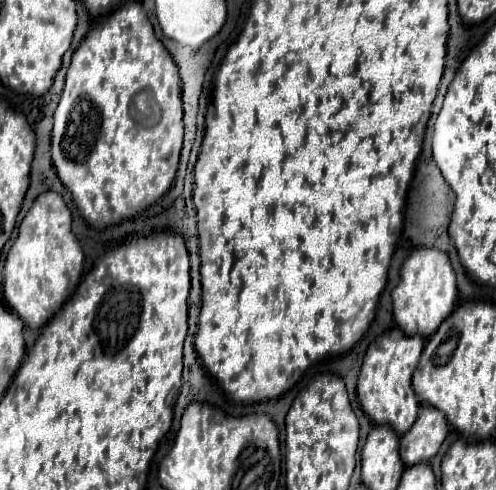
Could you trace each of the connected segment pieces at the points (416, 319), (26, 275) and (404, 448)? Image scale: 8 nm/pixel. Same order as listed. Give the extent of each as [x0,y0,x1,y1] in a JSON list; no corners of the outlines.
[[391,248,457,336],[3,192,83,330],[401,406,447,466]]

